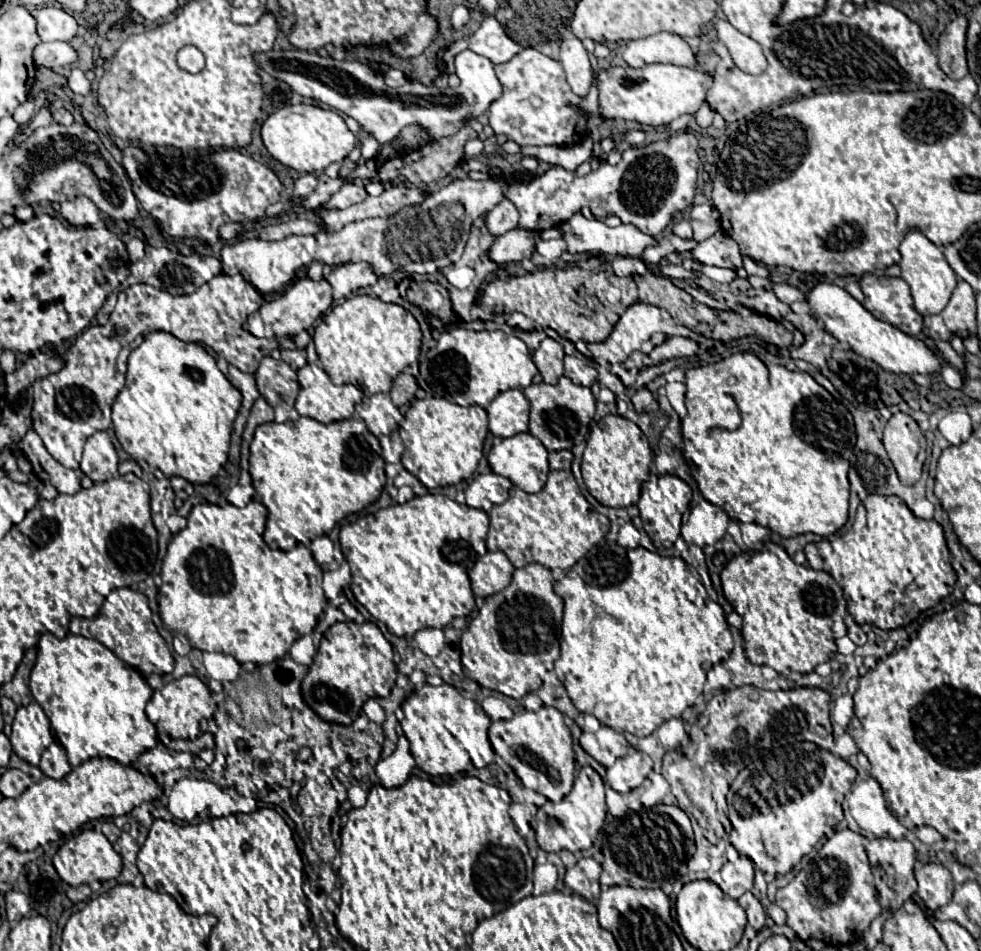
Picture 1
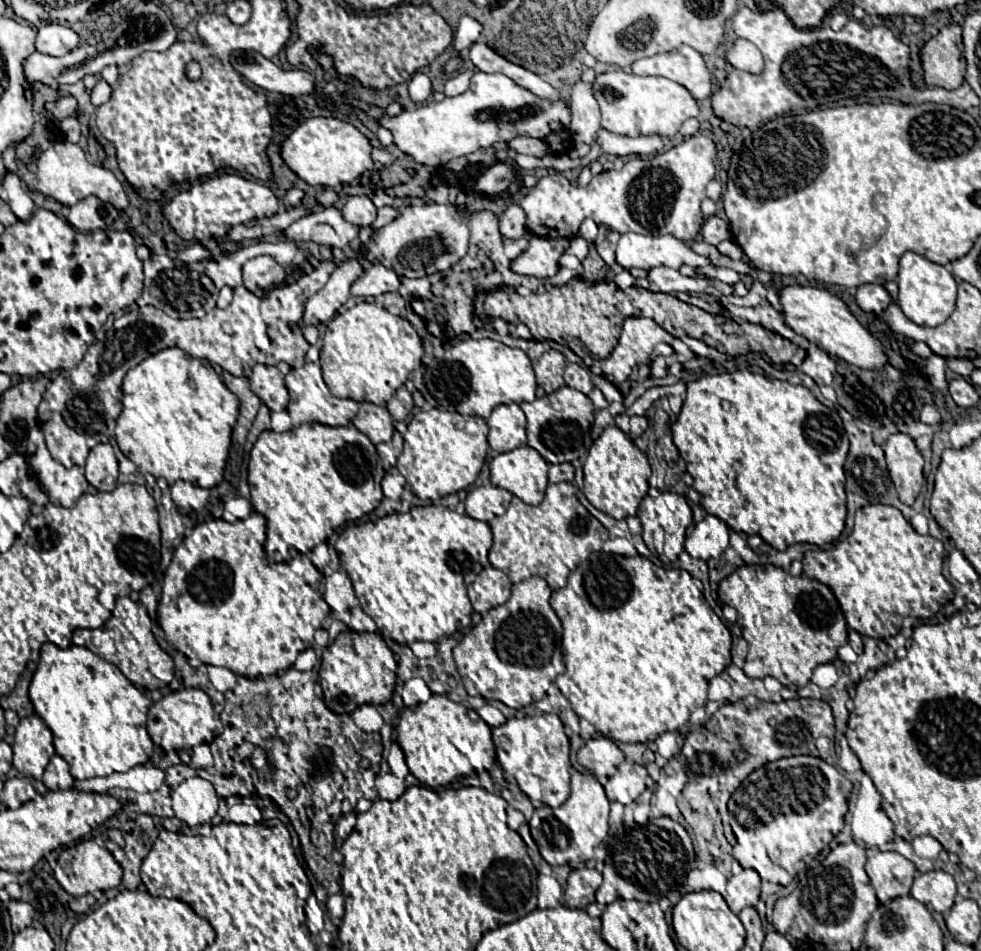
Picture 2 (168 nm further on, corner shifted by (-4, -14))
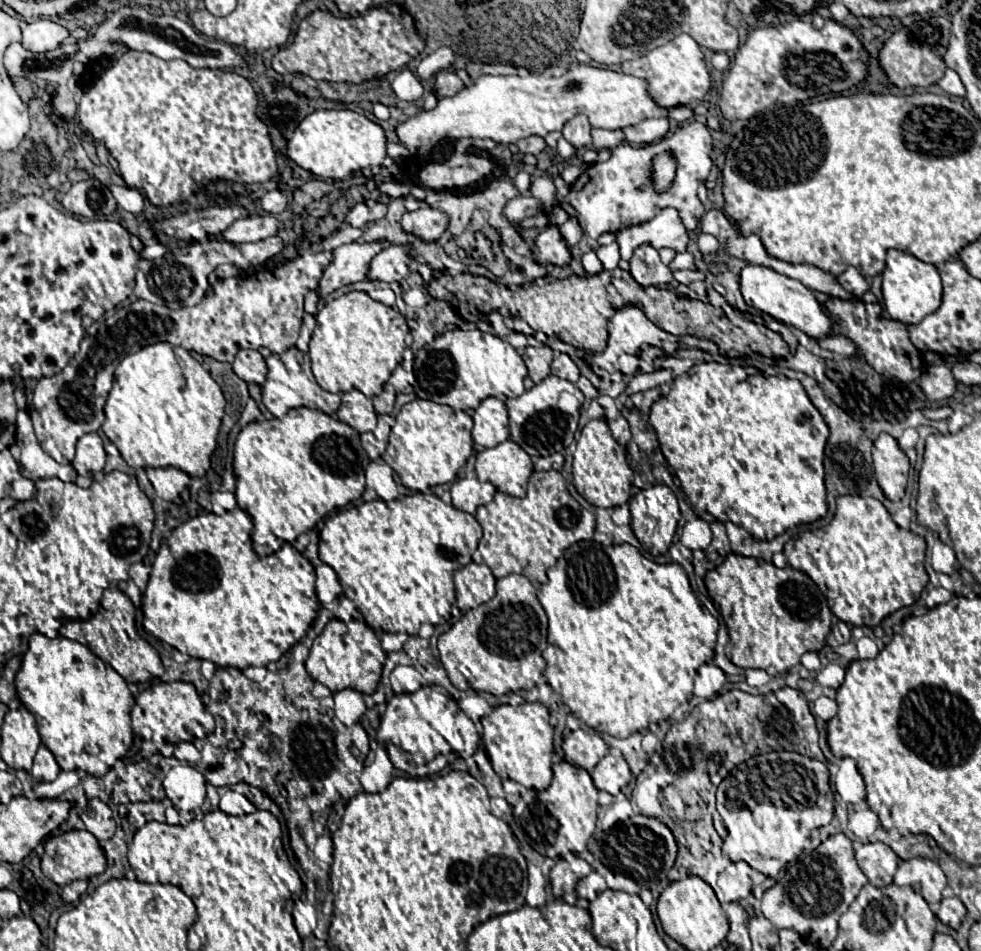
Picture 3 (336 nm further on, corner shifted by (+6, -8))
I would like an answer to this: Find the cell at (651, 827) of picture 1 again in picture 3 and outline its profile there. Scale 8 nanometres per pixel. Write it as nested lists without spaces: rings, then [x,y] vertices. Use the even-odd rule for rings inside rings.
[[[631,816],[627,822],[619,822],[611,830],[603,832],[603,836],[597,838],[597,844],[599,846],[593,852],[595,862],[591,864],[591,868],[595,870],[591,870],[589,876],[577,882],[575,889],[577,898],[581,894],[581,898],[593,900],[597,894],[601,894],[607,888],[637,894],[641,888],[649,888],[649,890],[655,888],[655,884],[657,884],[657,892],[661,892],[667,886],[665,878],[673,868],[677,856],[677,844],[671,830],[657,818]]]

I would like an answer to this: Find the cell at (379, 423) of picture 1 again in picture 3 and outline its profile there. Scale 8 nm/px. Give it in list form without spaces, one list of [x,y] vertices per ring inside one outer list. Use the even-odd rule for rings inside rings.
[[[359,390],[343,392],[341,394],[341,406],[337,410],[337,418],[357,432],[371,432],[377,426],[377,412],[367,396],[363,396]]]

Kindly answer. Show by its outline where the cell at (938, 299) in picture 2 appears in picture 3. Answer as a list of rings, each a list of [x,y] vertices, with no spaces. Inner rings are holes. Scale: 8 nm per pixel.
[[[887,250],[887,264],[883,276],[883,300],[885,310],[893,320],[903,324],[919,324],[927,314],[941,306],[941,278],[933,264],[925,264],[909,252]]]

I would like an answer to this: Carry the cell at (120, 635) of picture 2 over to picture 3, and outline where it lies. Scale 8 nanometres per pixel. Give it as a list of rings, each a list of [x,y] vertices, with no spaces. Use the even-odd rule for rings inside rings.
[[[106,589],[100,606],[99,612],[87,620],[67,620],[59,630],[61,636],[69,640],[79,640],[79,642],[83,642],[83,636],[85,636],[91,652],[99,656],[103,662],[111,664],[113,670],[119,672],[127,682],[137,684],[137,682],[147,682],[151,678],[161,676],[163,664],[161,664],[157,650],[149,642],[145,642],[141,636],[137,636],[136,608],[129,597],[119,589]]]

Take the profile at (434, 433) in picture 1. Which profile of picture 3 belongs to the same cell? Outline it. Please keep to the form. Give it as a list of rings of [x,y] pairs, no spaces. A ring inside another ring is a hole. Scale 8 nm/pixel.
[[[417,398],[405,404],[395,416],[383,460],[399,474],[401,484],[409,490],[425,492],[429,486],[453,482],[459,468],[463,468],[473,454],[471,428],[473,420],[465,412],[455,412],[451,406]]]

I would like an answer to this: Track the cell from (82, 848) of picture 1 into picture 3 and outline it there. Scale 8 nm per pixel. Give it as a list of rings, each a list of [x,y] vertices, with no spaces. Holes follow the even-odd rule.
[[[69,830],[69,832],[61,832],[59,836],[51,836],[45,842],[45,852],[41,856],[43,874],[59,886],[71,884],[73,880],[83,880],[83,878],[89,880],[91,876],[101,874],[105,866],[107,866],[107,860],[101,846],[97,838],[87,830]]]

